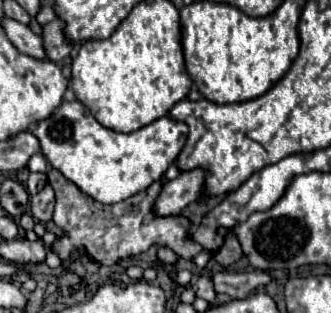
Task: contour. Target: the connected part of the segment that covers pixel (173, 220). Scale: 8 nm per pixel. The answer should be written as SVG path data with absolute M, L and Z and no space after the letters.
M58 169L48 171L48 183L52 185L56 193L56 209L54 209L54 221L62 221L62 231L66 237L62 237L58 243L54 243L54 251L60 255L60 259L66 259L70 251L86 249L98 263L102 265L116 265L118 259L140 255L148 251L154 243L166 245L180 253L184 259L192 259L204 247L188 237L188 219L182 215L170 215L160 217L154 213L154 201L162 191L162 183L152 183L146 191L132 195L120 203L114 205L102 205L96 203L90 195L80 191L72 181L68 181Z

